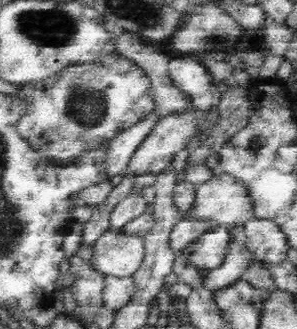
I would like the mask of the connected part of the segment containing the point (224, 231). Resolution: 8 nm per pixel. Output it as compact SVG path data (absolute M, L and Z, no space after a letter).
M217 225L214 229L197 237L191 244L187 244L187 251L191 259L199 267L218 267L230 251L234 242L233 233L227 225Z

